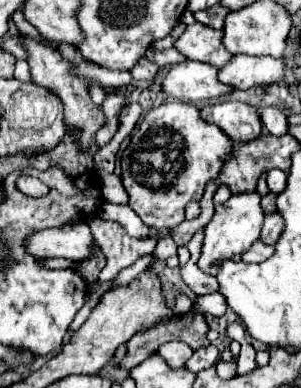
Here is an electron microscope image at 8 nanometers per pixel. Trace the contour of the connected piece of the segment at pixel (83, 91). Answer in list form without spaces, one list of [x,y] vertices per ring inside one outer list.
[[[21,34],[21,42],[23,48],[27,52],[27,64],[29,64],[29,72],[31,72],[31,80],[37,82],[39,86],[45,86],[49,90],[53,90],[53,94],[57,94],[63,100],[65,106],[65,122],[67,128],[81,128],[81,138],[79,144],[83,148],[95,144],[95,134],[101,126],[105,126],[107,118],[103,114],[103,110],[99,106],[93,104],[91,96],[89,96],[89,80],[87,78],[79,78],[77,70],[71,62],[67,62],[61,52],[57,48],[53,48],[51,44],[37,40],[37,38],[29,38],[25,34]]]

